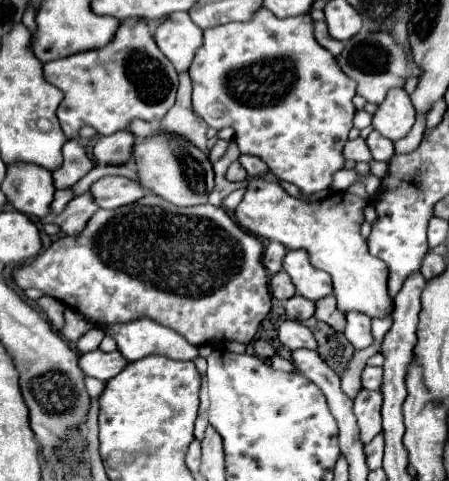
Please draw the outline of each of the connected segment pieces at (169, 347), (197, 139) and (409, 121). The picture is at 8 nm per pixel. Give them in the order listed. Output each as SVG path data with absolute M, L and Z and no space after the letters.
M140 318L122 326L102 326L118 342L118 350L128 362L140 360L148 354L164 354L174 360L196 360L198 348L184 340L172 328L158 326L150 318Z
M184 72L184 74L180 74L180 86L178 86L176 104L158 122L156 130L158 132L166 132L166 134L176 134L180 138L186 138L188 142L192 142L200 150L206 150L206 140L208 138L206 138L204 120L192 110L190 94L192 94L190 76L188 76L188 72Z
M392 88L386 100L378 106L372 126L382 136L396 142L412 130L414 114L416 114L414 106L410 102L410 96L404 92L404 88Z

